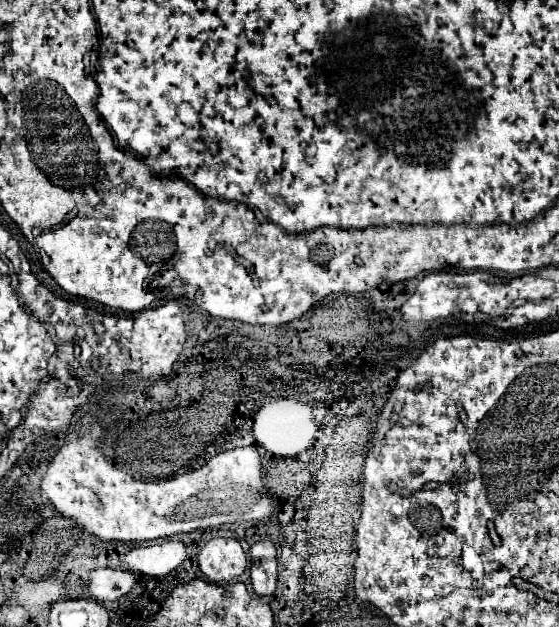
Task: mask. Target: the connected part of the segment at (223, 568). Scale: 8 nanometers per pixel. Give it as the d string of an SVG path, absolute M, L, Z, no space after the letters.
M213 538L199 552L199 568L211 582L231 582L247 568L241 544L233 538Z

